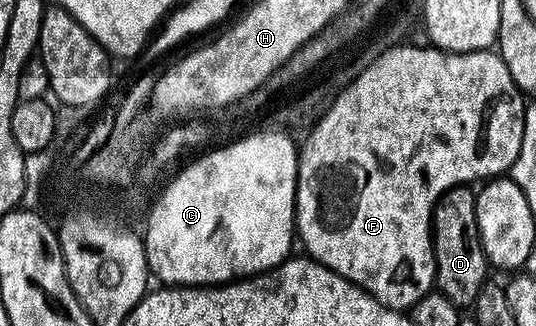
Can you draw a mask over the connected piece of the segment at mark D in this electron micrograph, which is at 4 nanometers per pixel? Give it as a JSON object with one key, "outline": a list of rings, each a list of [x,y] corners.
{"outline":[[[470,184],[454,185],[446,189],[435,204],[431,218],[431,232],[435,246],[435,285],[454,305],[474,306],[481,287],[489,280],[489,262],[481,247],[481,235],[477,227],[476,190]]]}

